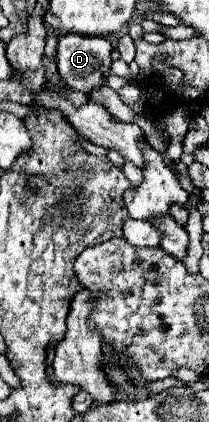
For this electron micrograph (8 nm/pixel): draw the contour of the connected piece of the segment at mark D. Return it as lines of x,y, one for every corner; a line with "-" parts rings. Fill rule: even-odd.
65,33
59,37
57,45
57,69
61,79
67,83
69,89
89,93
93,87
101,85
103,79
107,79
109,67
111,67
111,43
105,37
93,37
93,35
77,35
77,33

